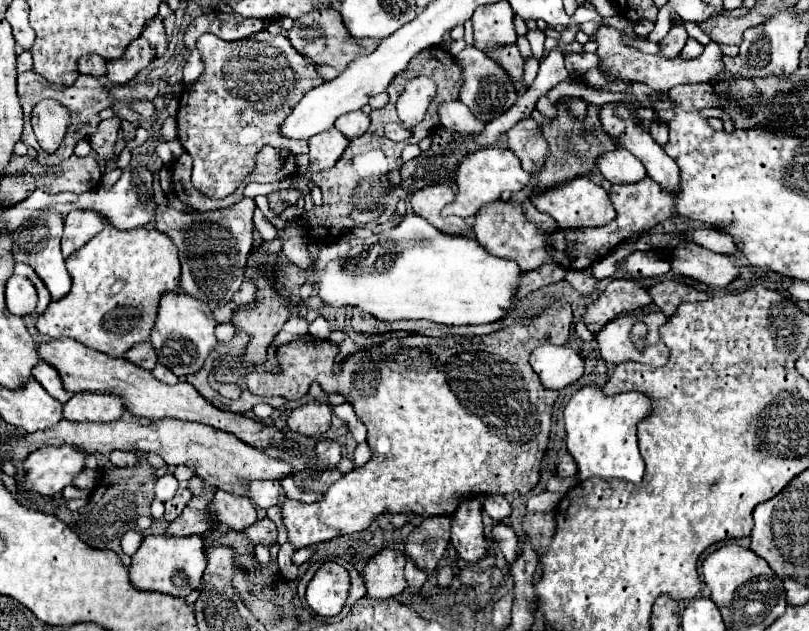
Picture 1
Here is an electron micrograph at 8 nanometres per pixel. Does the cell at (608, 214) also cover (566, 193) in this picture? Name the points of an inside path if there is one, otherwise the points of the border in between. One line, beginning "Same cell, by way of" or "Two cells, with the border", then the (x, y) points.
Same cell, by way of (601, 214), (578, 190)

